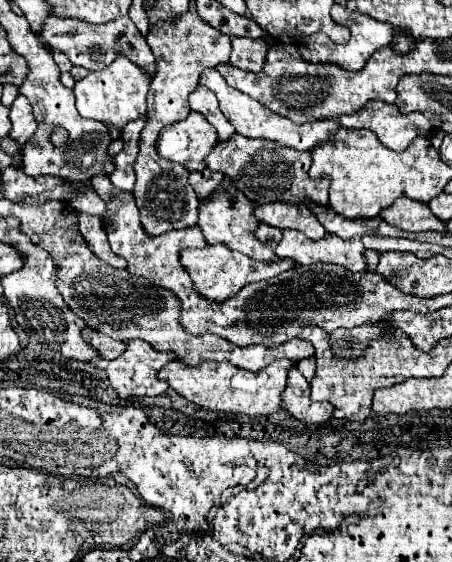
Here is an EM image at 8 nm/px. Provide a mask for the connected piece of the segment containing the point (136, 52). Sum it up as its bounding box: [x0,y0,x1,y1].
[39,16,155,74]

